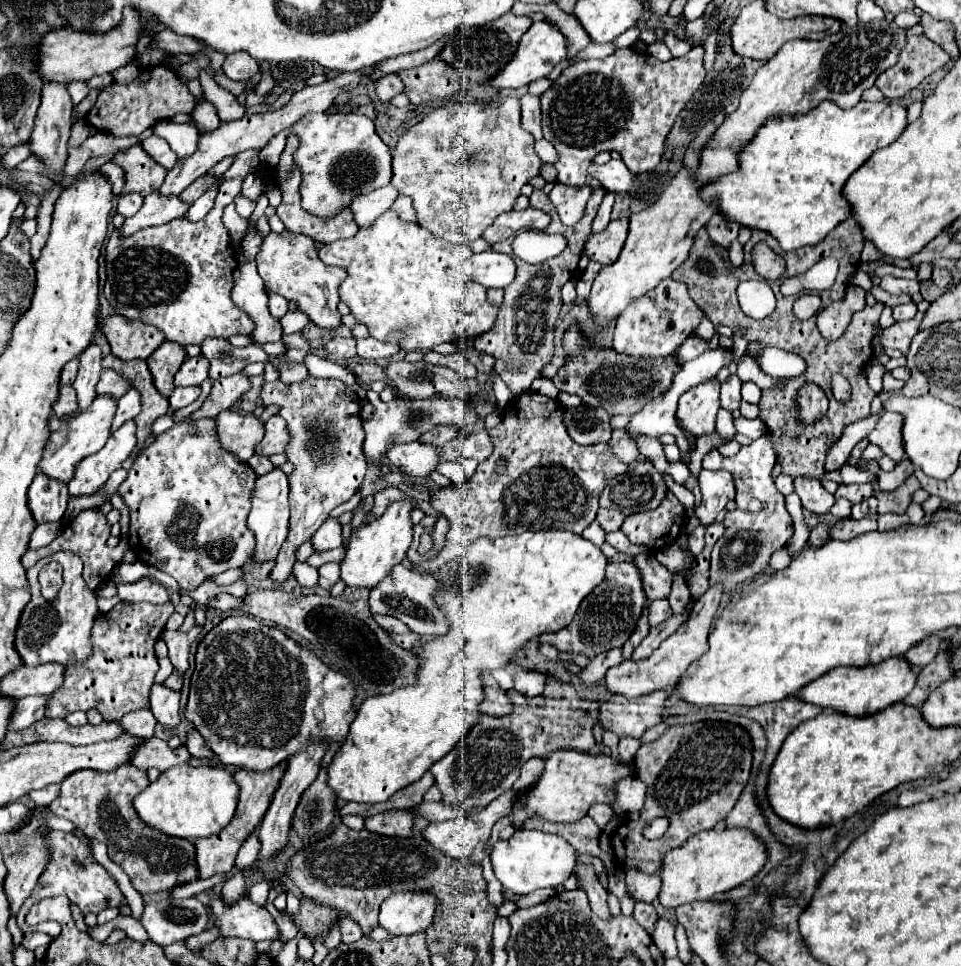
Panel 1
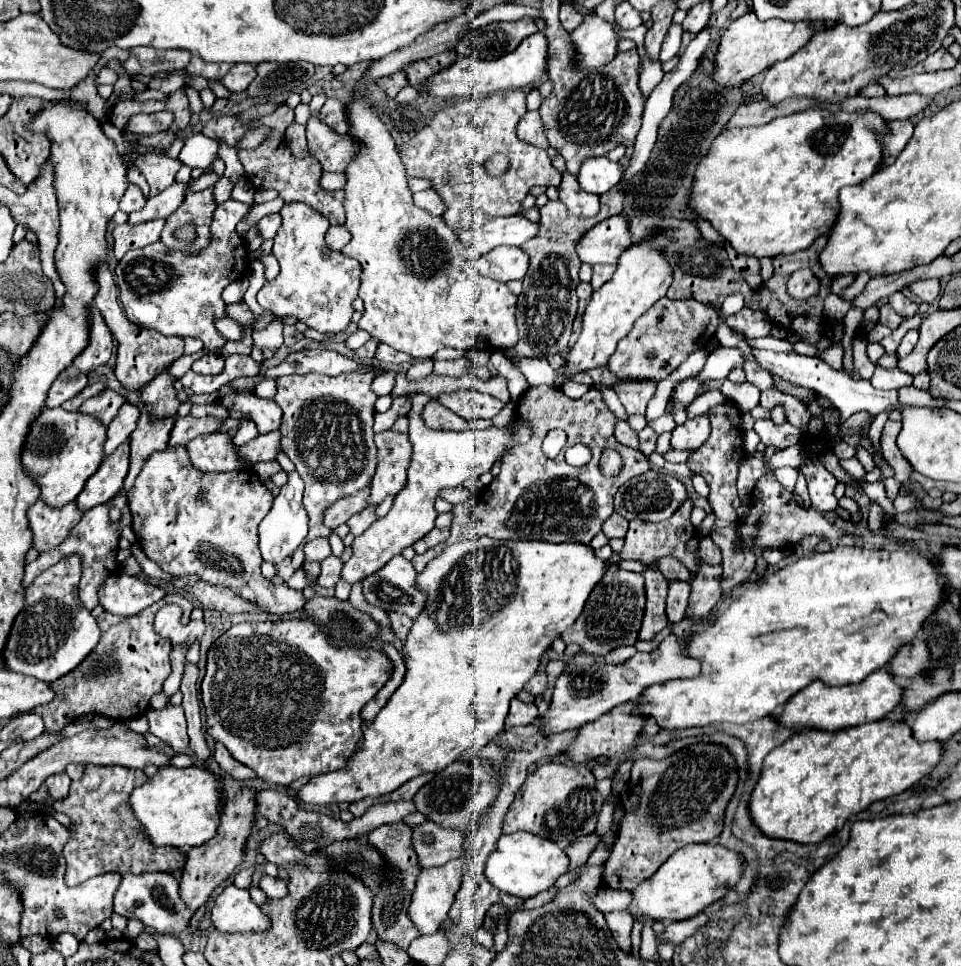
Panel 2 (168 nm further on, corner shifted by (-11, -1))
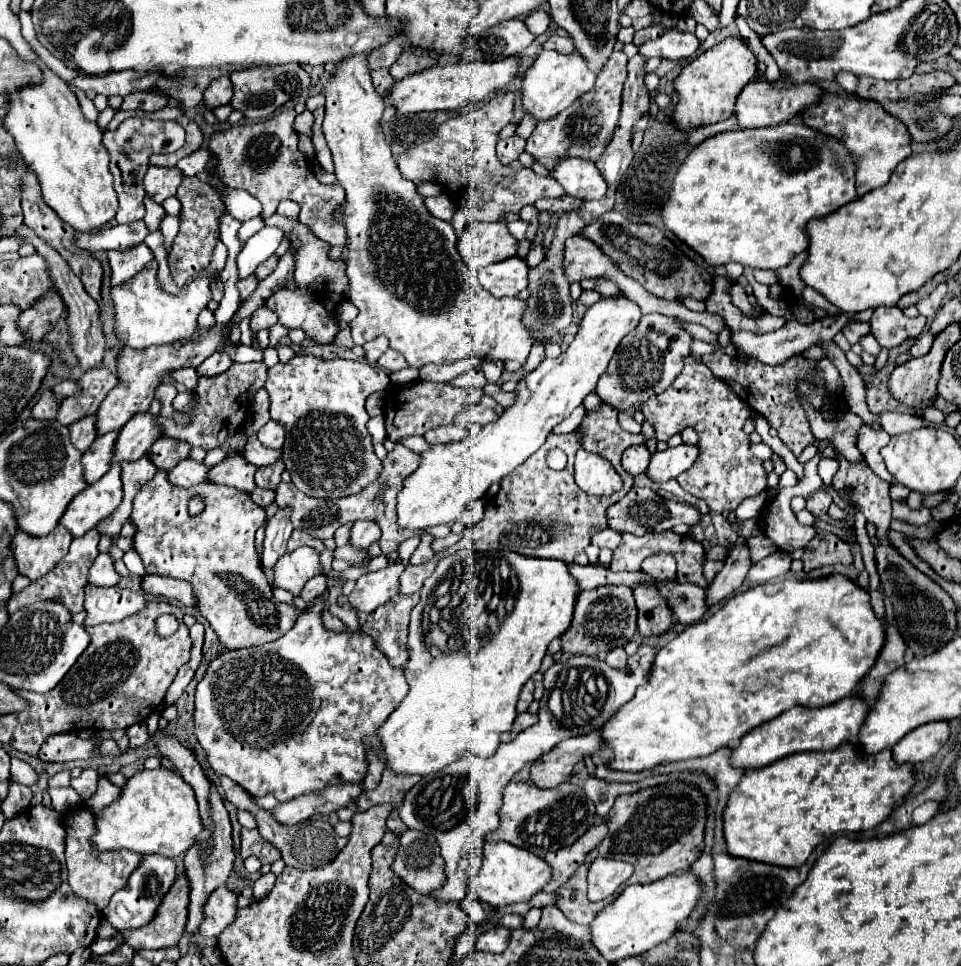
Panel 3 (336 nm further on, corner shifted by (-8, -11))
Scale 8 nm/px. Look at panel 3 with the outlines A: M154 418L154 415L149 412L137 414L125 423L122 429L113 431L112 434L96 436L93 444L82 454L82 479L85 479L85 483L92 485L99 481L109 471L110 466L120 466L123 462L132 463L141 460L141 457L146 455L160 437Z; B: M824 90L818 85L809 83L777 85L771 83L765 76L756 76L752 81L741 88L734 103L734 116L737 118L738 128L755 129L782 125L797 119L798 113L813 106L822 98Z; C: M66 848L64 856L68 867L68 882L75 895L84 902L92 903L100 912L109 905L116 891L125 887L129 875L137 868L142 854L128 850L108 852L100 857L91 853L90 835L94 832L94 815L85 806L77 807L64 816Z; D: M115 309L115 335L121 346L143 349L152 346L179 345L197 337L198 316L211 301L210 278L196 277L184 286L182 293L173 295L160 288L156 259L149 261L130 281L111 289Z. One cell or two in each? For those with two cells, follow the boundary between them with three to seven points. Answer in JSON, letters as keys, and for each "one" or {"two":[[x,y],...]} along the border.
{"A":{"two":[[119,430],[113,441],[112,454],[109,458],[110,465]]},"B":"one","C":"one","D":"one"}

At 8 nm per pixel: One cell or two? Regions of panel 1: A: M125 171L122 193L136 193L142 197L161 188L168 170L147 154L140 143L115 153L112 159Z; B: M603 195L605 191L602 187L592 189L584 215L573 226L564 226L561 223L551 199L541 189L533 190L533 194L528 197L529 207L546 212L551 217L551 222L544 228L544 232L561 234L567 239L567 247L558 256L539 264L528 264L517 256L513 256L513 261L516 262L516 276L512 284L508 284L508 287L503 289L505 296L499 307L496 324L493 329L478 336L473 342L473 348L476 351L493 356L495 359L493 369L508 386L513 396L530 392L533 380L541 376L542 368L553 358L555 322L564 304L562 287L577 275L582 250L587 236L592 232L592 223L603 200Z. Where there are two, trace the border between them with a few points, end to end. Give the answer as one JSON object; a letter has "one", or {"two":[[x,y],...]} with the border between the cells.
{"A":"one","B":"one"}

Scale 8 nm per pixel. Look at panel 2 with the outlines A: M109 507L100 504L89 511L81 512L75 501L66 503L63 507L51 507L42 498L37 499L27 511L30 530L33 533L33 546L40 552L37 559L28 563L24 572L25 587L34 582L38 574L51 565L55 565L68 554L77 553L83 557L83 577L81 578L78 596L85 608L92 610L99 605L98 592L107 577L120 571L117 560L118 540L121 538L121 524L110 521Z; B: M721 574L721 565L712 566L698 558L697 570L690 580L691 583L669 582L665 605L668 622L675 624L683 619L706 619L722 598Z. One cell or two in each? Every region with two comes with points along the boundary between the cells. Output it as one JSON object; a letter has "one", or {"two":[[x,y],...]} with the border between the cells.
{"A":{"two":[[83,512],[79,521],[58,544],[53,548],[40,552]]},"B":{"two":[[689,583],[690,589],[684,618]]}}

